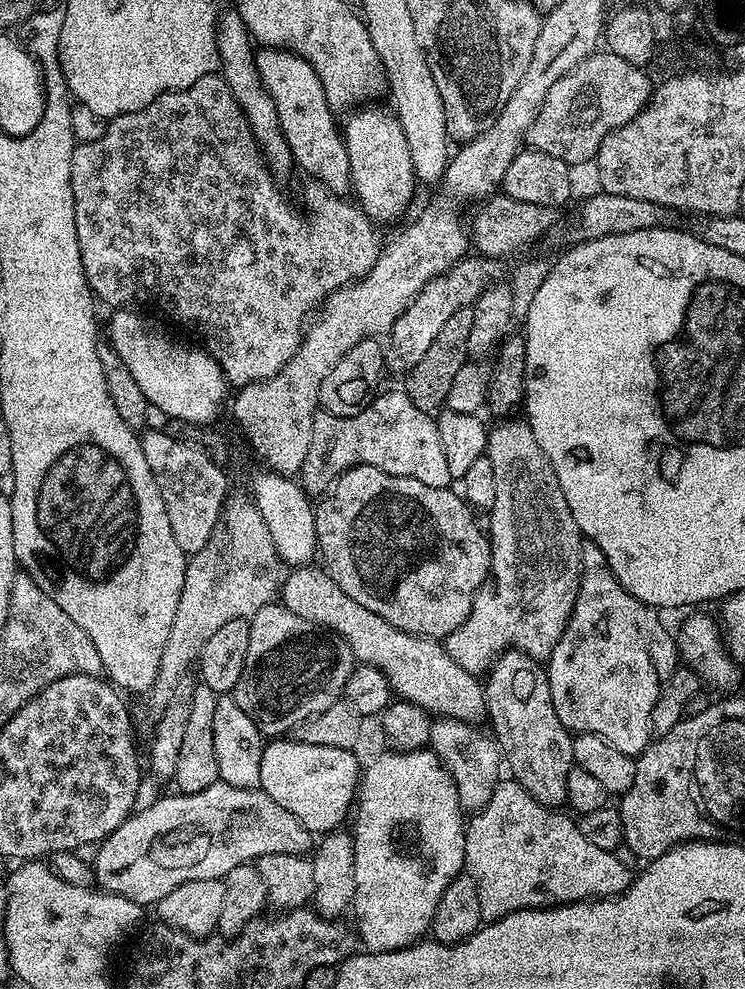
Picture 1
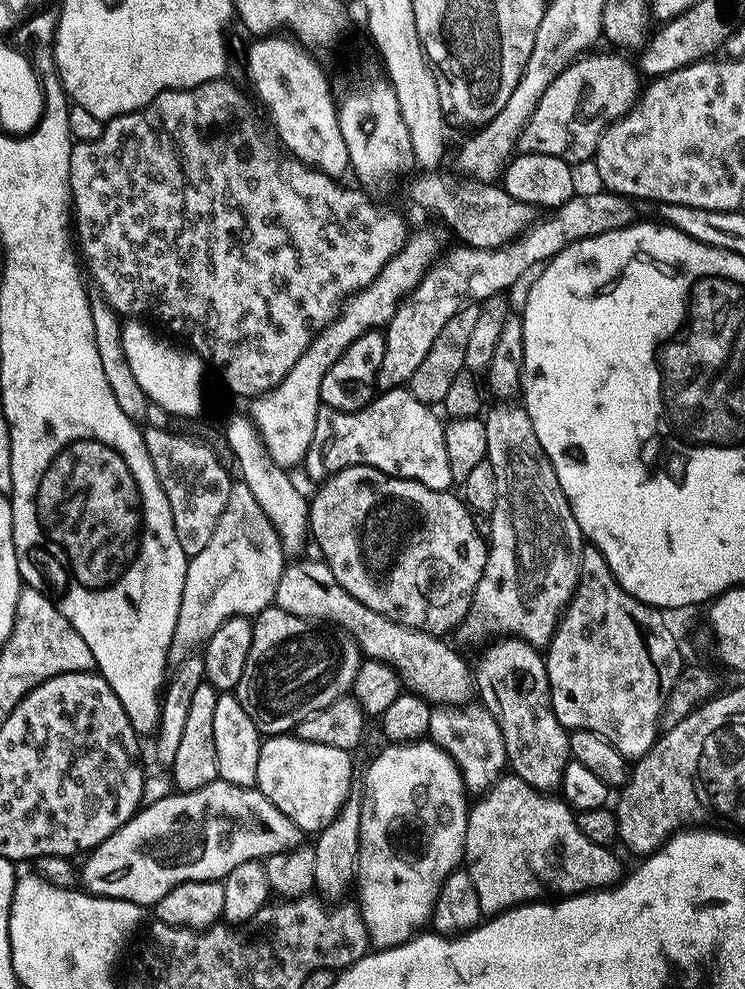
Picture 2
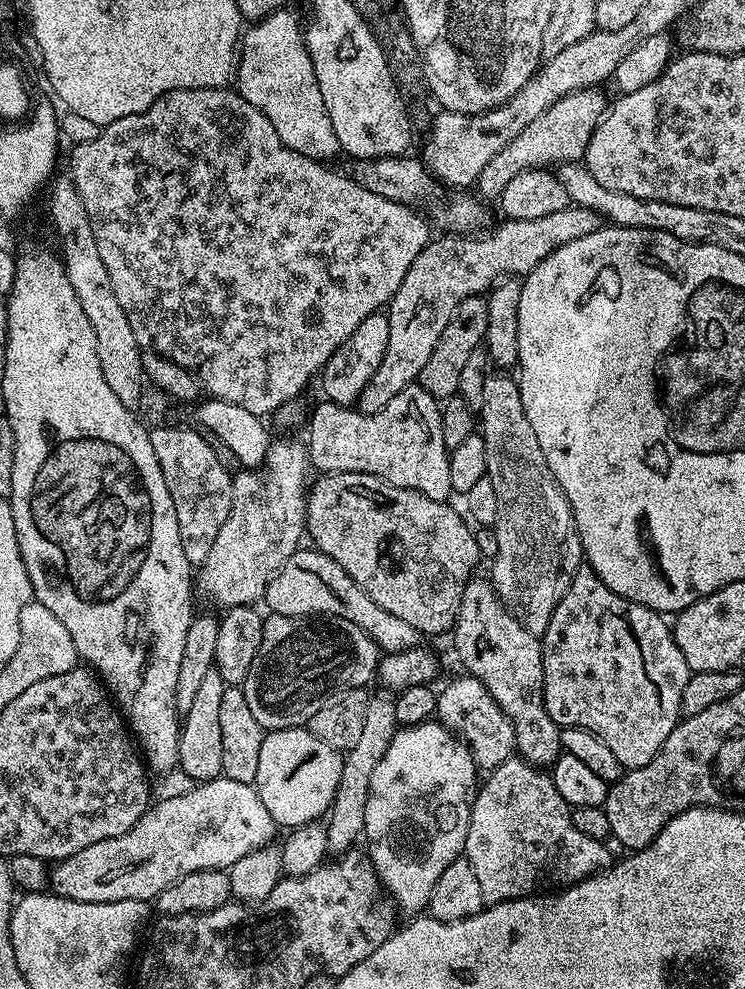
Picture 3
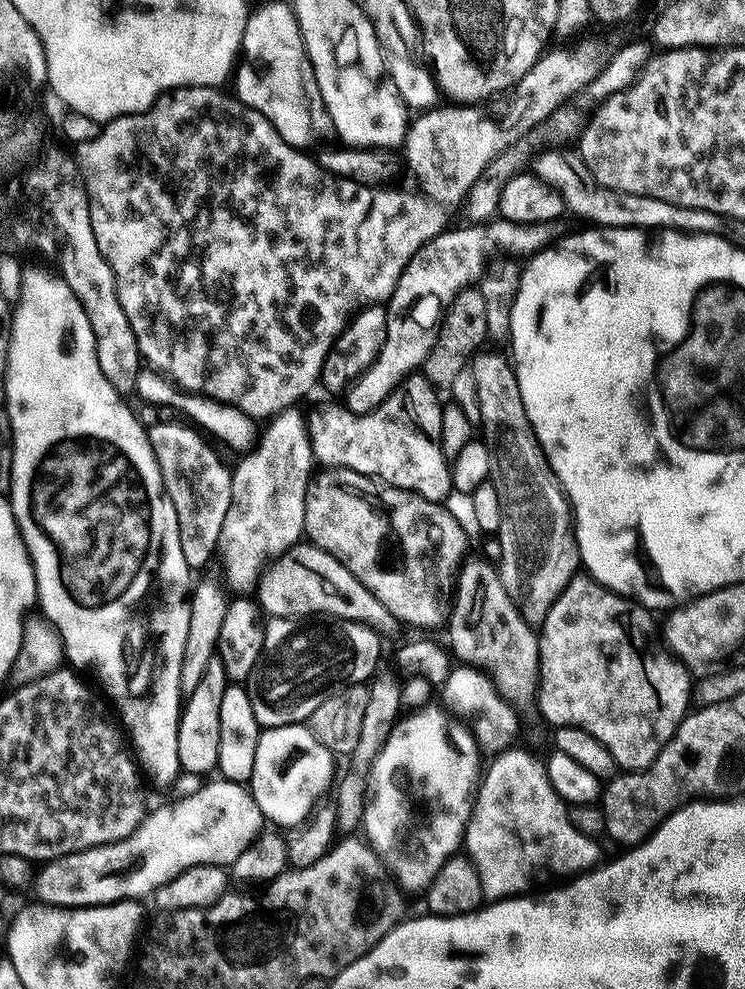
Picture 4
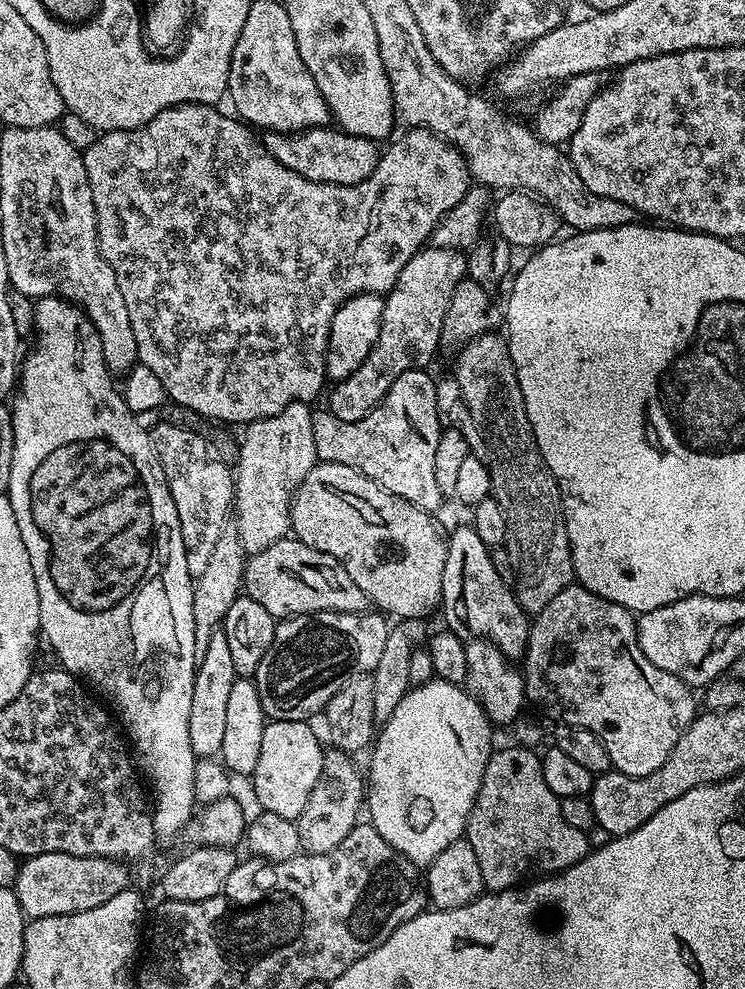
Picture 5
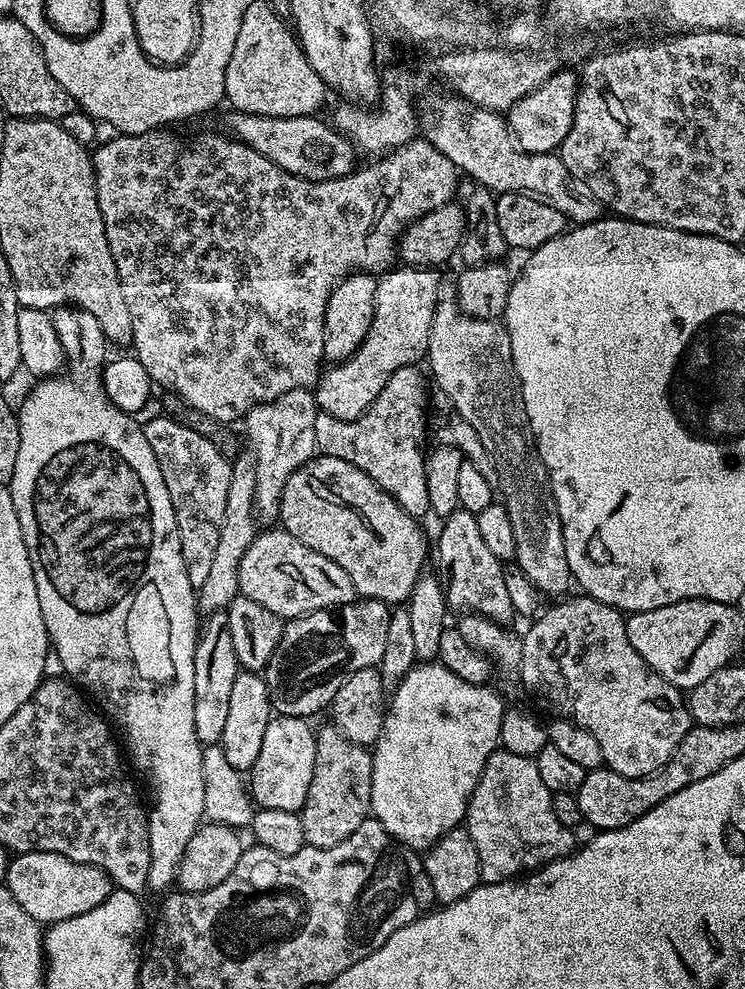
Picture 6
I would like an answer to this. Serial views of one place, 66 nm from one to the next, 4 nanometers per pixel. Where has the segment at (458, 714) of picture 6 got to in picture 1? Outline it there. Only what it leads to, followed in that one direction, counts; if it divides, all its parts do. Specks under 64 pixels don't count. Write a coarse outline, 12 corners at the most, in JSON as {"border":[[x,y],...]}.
{"border":[[435,752],[365,767],[354,910],[411,948],[461,875],[466,816]]}

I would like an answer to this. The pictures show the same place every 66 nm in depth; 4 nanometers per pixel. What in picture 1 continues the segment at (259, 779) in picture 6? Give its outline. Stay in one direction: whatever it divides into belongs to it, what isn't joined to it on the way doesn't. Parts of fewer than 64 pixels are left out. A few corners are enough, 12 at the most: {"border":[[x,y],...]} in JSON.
{"border":[[276,738],[259,787],[313,834],[337,831],[362,764]]}

